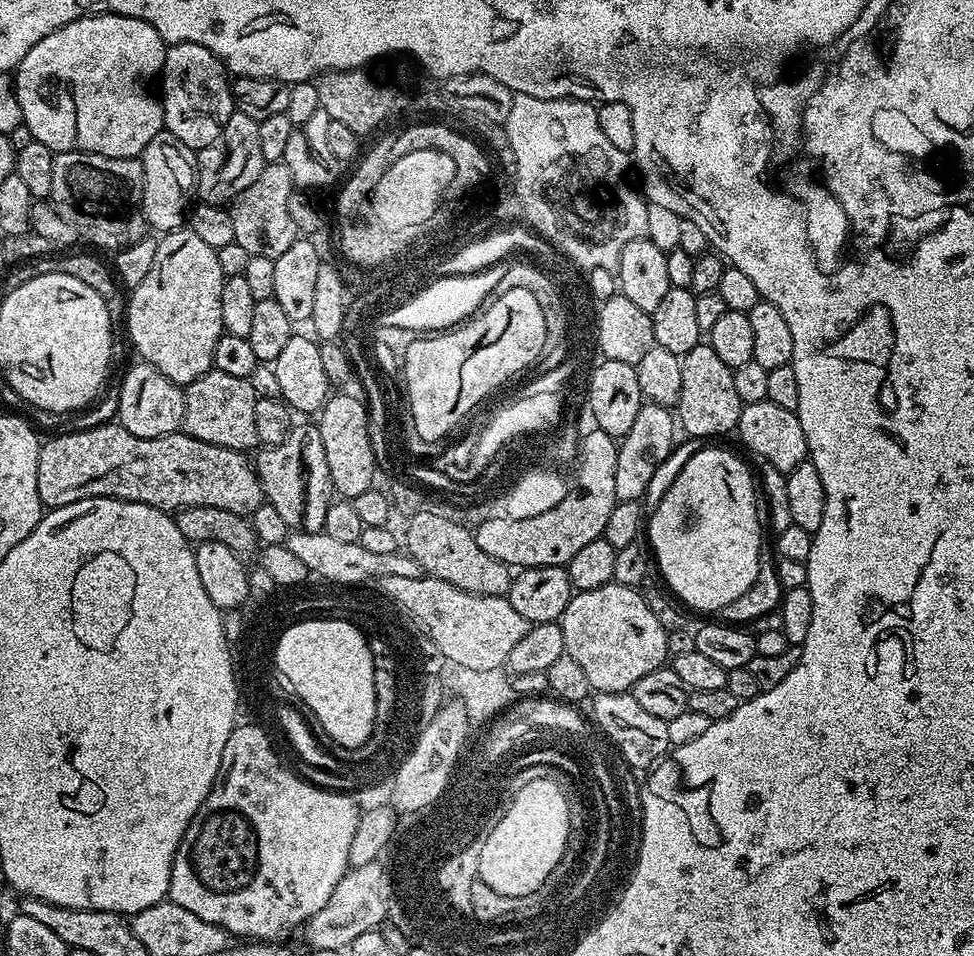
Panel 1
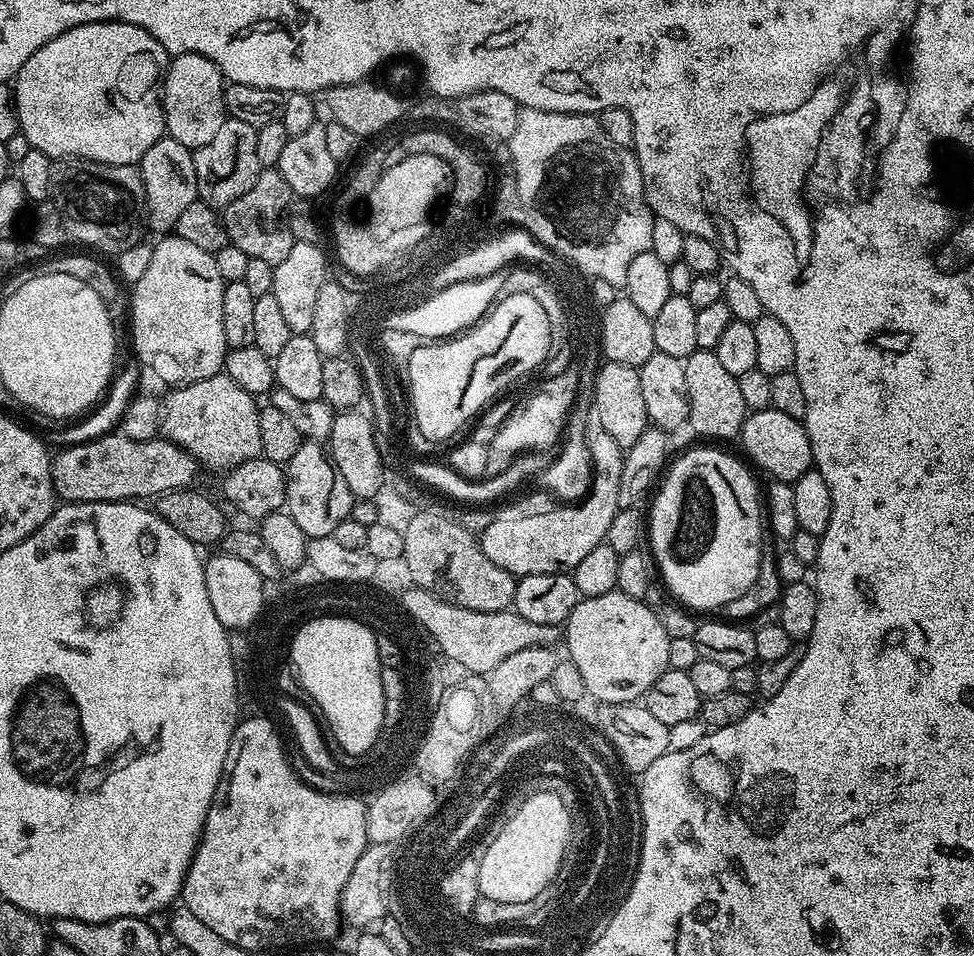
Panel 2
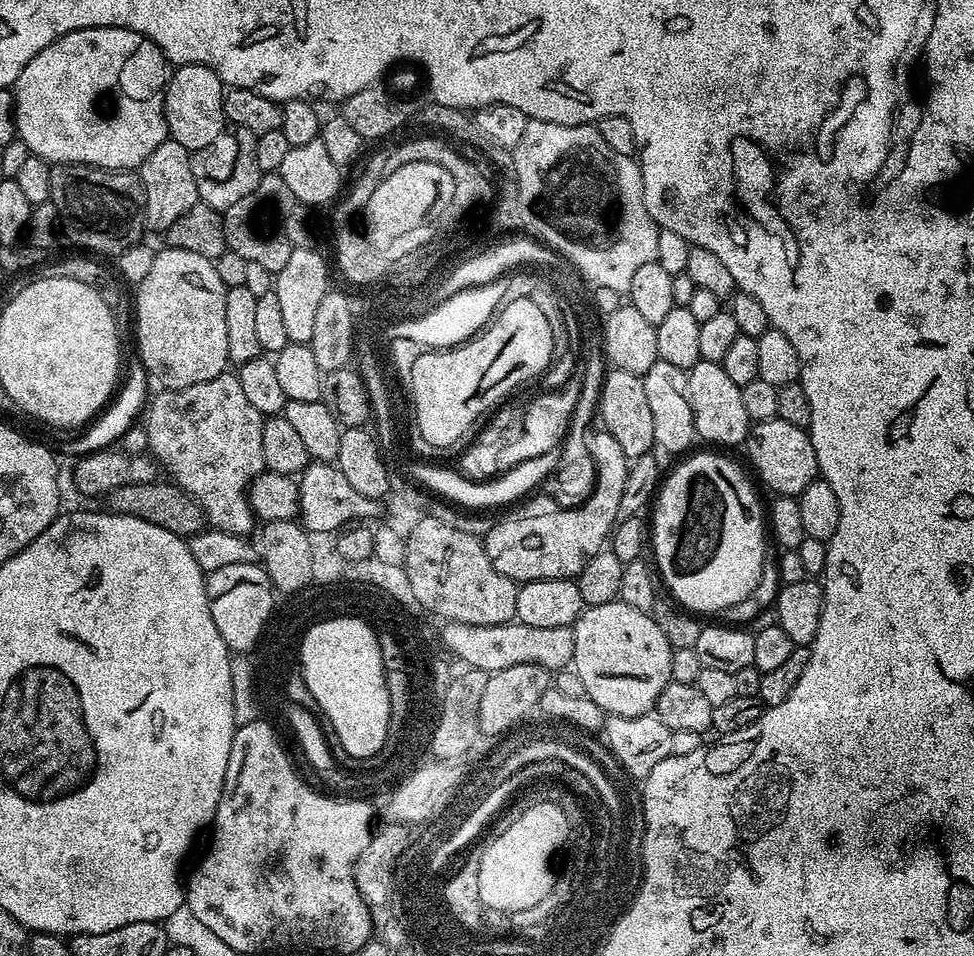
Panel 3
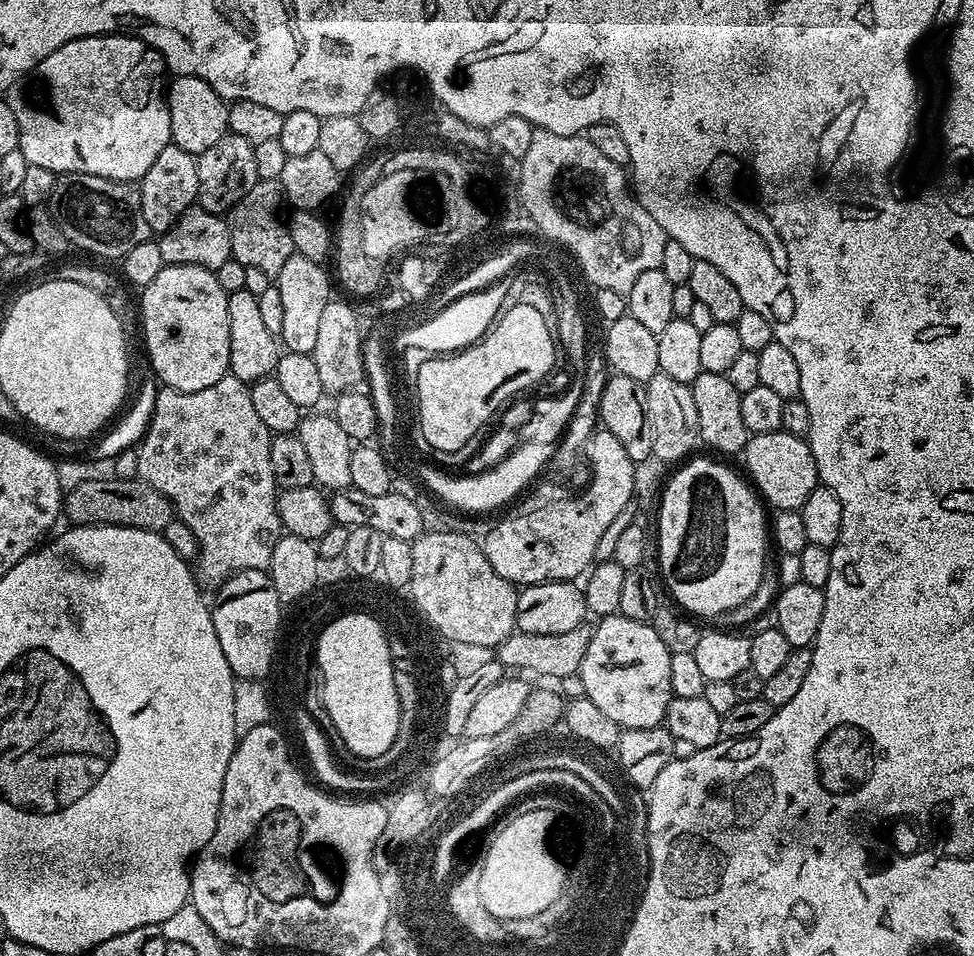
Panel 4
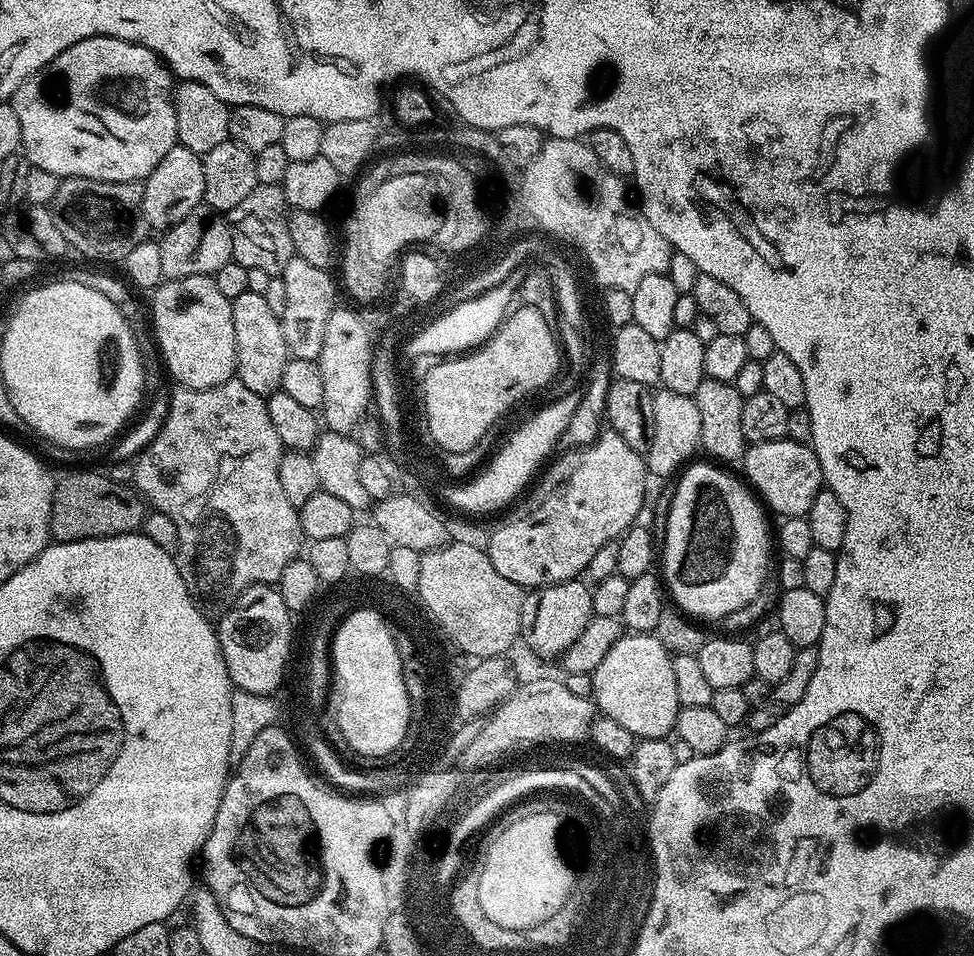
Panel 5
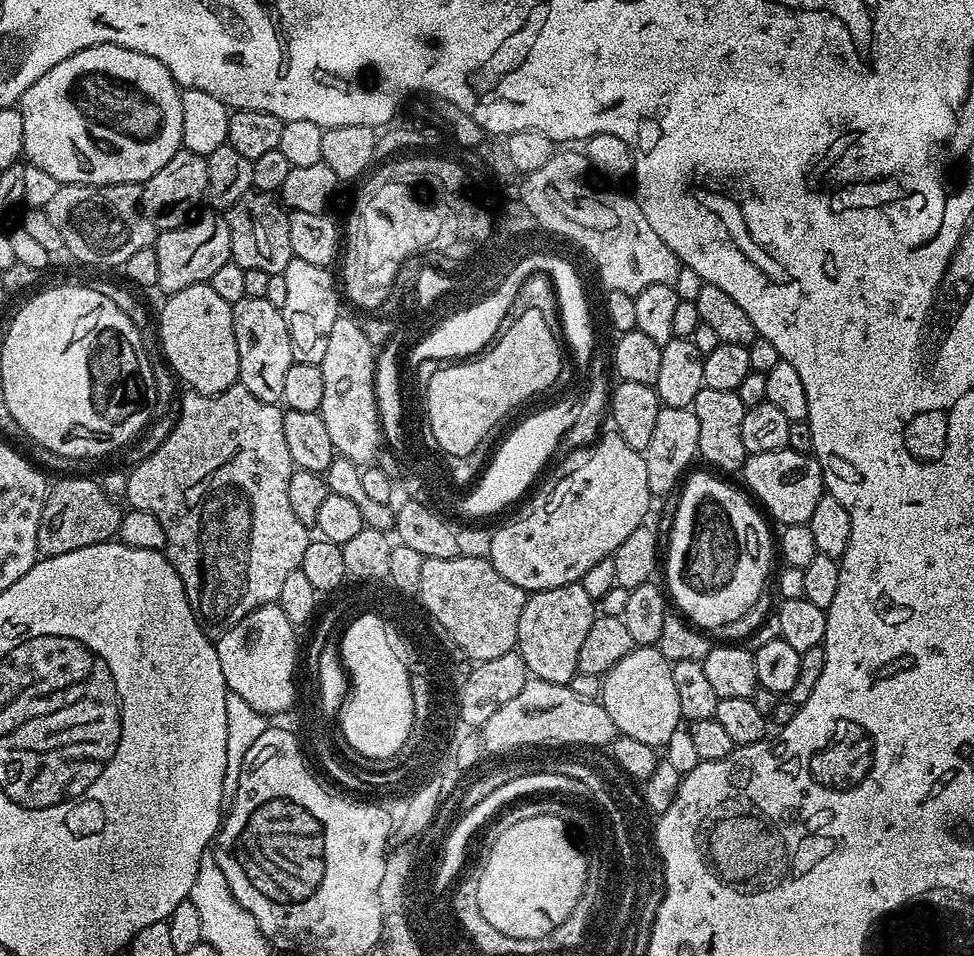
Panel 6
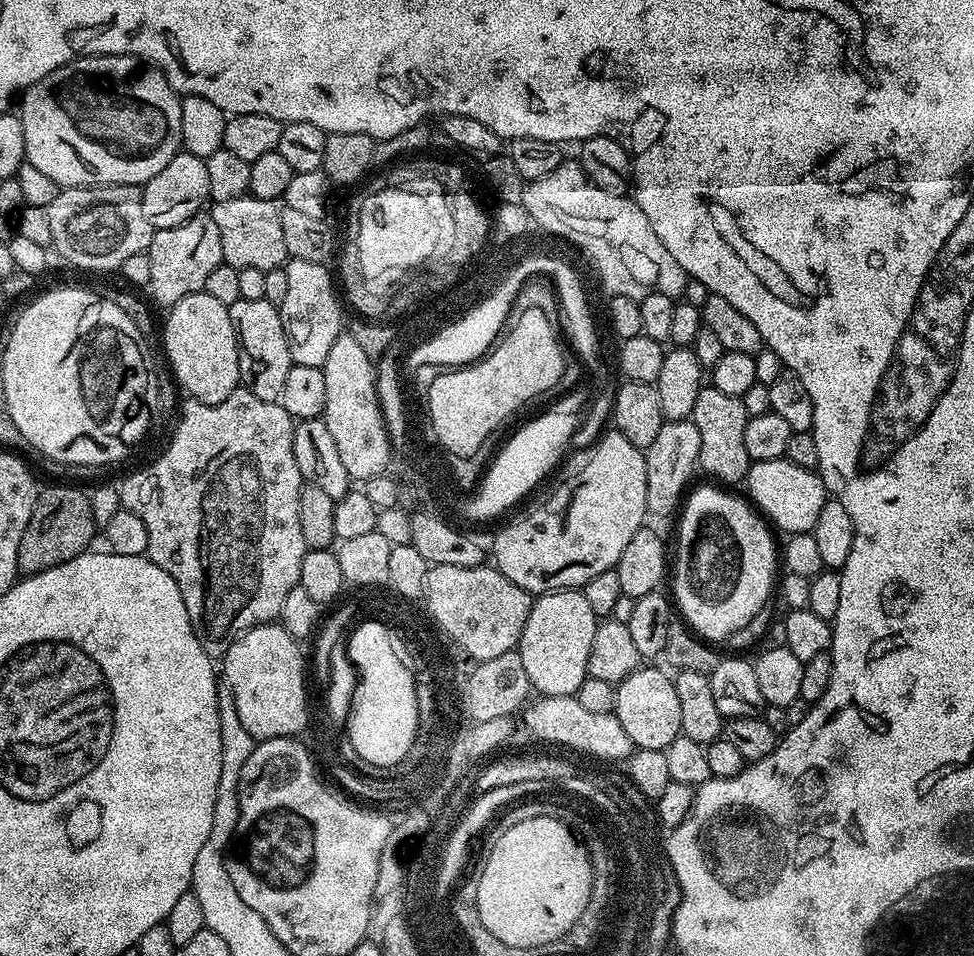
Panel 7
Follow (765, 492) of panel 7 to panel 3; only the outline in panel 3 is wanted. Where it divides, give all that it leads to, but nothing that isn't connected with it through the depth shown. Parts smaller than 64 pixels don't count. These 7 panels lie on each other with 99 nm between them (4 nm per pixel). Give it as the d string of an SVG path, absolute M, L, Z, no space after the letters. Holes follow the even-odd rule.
M779 418L755 421L748 429L747 448L753 470L776 496L799 497L800 492L817 479L818 469L811 435L798 426L790 426L790 422Z

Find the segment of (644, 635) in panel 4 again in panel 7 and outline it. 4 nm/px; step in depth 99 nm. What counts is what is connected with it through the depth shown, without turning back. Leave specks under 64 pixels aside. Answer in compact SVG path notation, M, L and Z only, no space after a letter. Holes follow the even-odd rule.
M641 666L615 685L614 715L618 722L622 722L622 730L630 734L636 748L664 750L670 746L670 742L674 742L676 736L680 735L682 718L678 707L678 693L674 691L673 677L663 667L661 668Z

